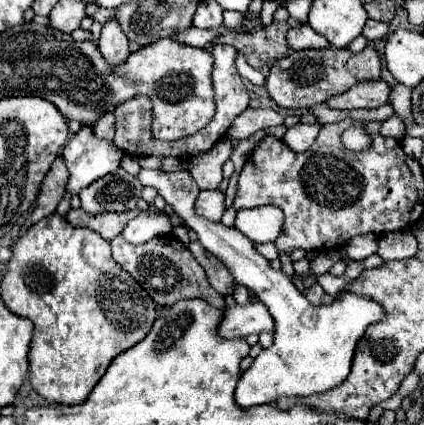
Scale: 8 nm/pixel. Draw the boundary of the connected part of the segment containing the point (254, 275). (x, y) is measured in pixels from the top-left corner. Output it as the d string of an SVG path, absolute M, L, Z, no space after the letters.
M140 169L138 179L142 185L156 187L156 191L166 197L166 203L170 203L186 225L198 233L198 241L204 245L204 249L216 257L222 257L228 263L232 277L240 285L248 287L260 301L264 301L274 317L274 343L272 347L262 349L250 369L242 373L234 393L238 405L252 407L274 403L280 395L306 397L312 393L324 393L348 377L358 341L372 323L386 317L386 311L378 301L368 295L344 291L330 305L312 305L282 271L274 271L268 265L268 261L256 251L254 243L236 227L224 227L222 223L212 223L194 213L194 201L200 189L188 171L164 173L158 169Z

